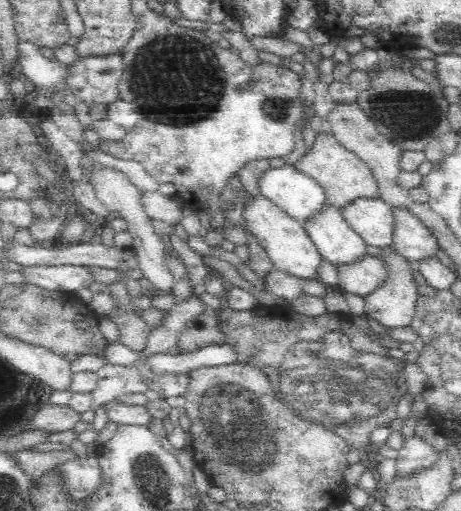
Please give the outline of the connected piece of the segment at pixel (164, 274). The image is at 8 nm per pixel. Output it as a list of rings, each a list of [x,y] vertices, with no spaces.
[[[103,165],[99,168],[98,176],[90,181],[98,195],[99,201],[108,209],[113,211],[117,217],[122,218],[133,237],[132,250],[138,256],[140,262],[139,269],[143,276],[152,283],[154,289],[161,293],[167,293],[174,287],[175,274],[167,268],[165,264],[164,242],[161,237],[154,232],[151,219],[144,213],[142,204],[139,200],[140,189],[136,187],[130,179],[119,170],[113,169],[109,165]]]

